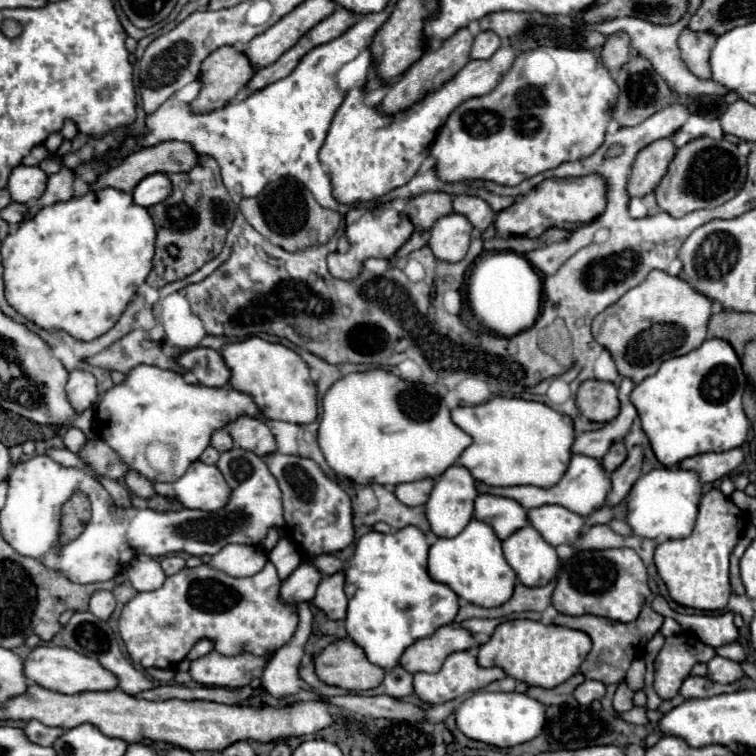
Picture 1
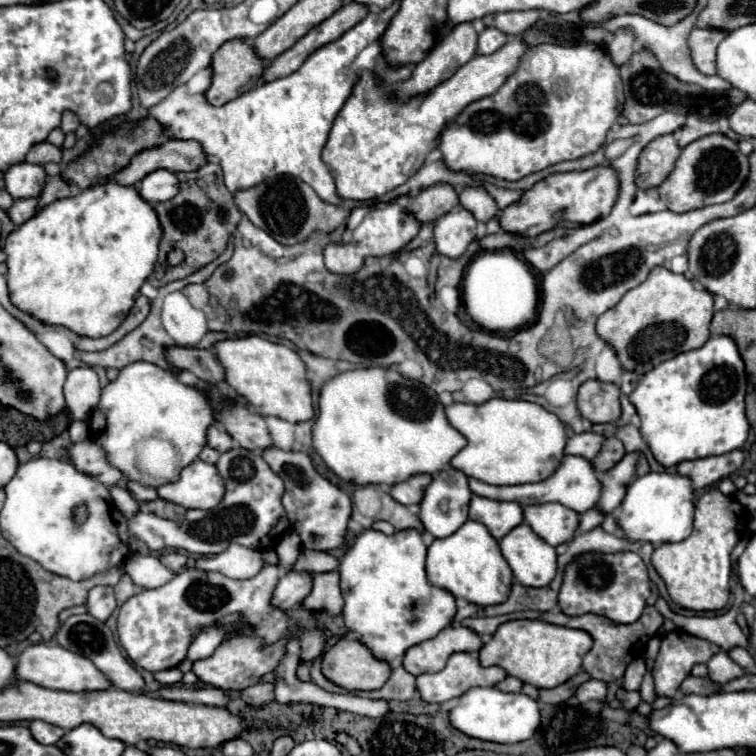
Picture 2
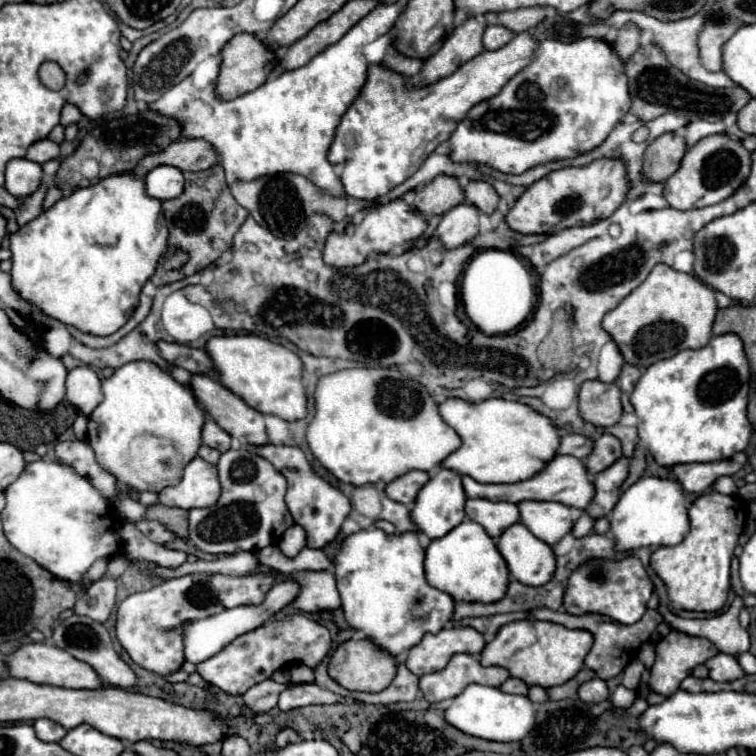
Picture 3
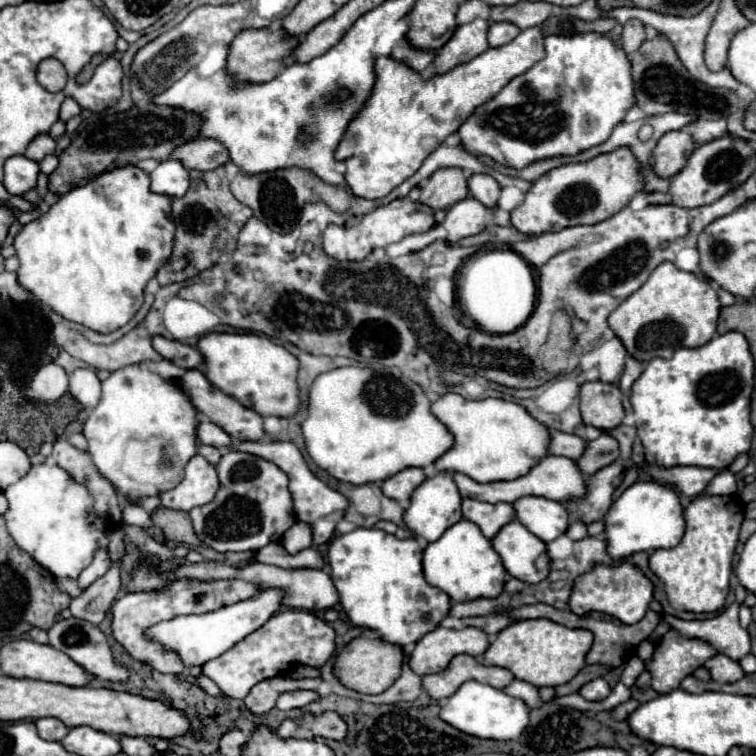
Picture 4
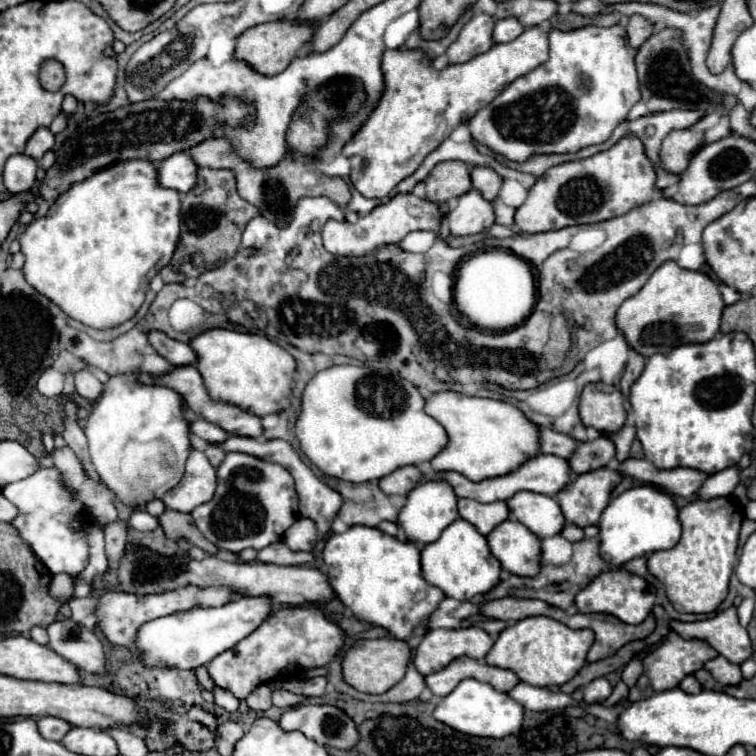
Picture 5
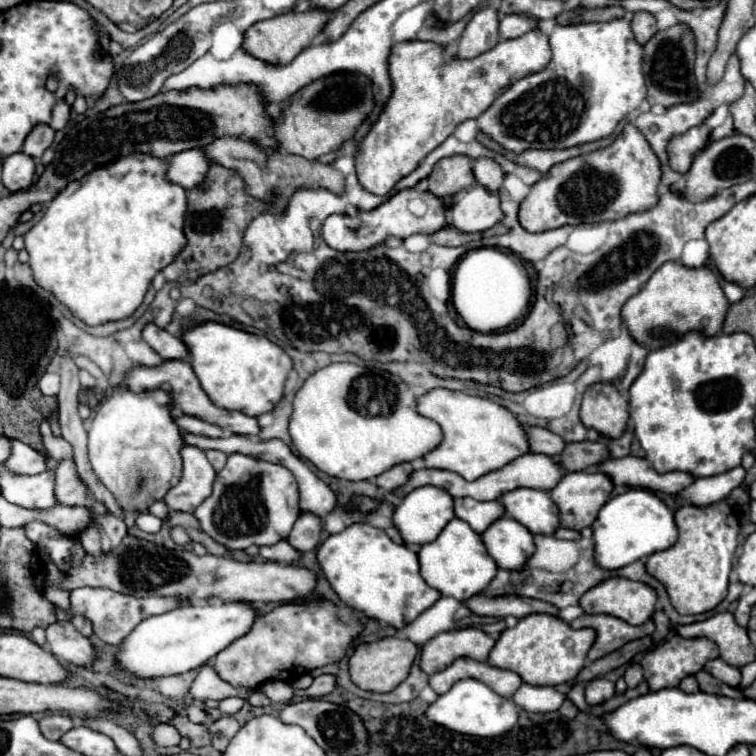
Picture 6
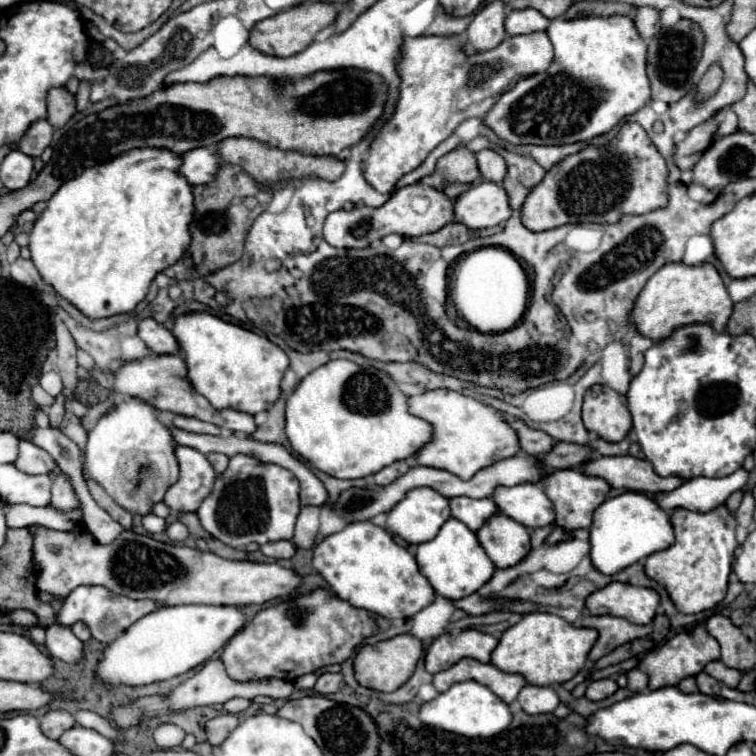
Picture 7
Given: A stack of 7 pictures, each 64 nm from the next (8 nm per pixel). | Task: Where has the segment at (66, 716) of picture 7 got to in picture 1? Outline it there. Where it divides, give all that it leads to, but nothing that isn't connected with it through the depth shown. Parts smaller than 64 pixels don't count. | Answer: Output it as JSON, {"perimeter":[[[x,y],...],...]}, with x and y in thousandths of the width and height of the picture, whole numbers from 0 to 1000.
{"perimeter":[[[40,952],[32,963],[34,974],[40,976],[40,981],[45,984],[53,984],[53,987],[69,987],[71,979],[85,968],[82,963],[66,963],[66,960],[58,960],[56,955],[50,952]]]}

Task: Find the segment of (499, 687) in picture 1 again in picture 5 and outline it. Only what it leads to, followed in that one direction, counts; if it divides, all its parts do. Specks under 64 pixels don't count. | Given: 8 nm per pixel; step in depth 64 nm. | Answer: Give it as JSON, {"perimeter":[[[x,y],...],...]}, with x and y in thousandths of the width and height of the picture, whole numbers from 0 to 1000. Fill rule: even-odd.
{"perimeter":[[[820,899],[812,907],[810,918],[807,919],[804,926],[799,929],[799,931],[802,931],[802,934],[812,934],[813,931],[817,930],[817,926],[824,926],[825,923],[828,923],[831,915],[832,915],[832,910],[823,899]],[[688,902],[680,913],[672,915],[675,923],[688,929],[696,939],[720,942],[720,939],[741,939],[749,934],[765,934],[765,929],[746,915],[730,915],[725,910],[712,910],[704,905]]]}

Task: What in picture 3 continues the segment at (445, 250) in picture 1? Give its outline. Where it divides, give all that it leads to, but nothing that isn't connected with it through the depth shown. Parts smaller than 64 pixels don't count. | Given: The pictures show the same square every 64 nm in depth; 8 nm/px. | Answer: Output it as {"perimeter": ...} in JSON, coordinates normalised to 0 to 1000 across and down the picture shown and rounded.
{"perimeter":[[[611,267],[608,272],[593,278],[585,286],[585,294],[579,296],[579,310],[585,323],[595,331],[616,323],[622,315],[632,310],[632,299],[635,299],[632,288],[635,288],[635,278],[630,278],[630,272],[619,267]]]}

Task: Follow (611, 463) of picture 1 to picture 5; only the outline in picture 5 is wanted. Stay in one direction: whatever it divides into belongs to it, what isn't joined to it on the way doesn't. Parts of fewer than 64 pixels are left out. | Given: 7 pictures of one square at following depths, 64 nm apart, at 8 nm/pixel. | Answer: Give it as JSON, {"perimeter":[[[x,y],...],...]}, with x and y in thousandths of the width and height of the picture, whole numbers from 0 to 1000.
{"perimeter":[[[794,577],[783,585],[765,587],[759,601],[751,606],[751,614],[759,627],[772,627],[804,616],[812,608],[812,603],[815,603],[812,587],[804,579]]]}

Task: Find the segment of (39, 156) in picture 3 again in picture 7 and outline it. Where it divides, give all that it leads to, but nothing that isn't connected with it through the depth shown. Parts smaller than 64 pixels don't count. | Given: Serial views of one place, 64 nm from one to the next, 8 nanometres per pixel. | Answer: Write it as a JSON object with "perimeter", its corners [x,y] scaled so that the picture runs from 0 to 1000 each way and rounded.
{"perimeter":[[[48,159],[42,161],[42,167],[34,172],[34,177],[26,183],[24,188],[24,196],[48,209],[58,201],[58,196],[69,188],[69,177],[71,177],[71,169],[63,164],[63,159]]]}

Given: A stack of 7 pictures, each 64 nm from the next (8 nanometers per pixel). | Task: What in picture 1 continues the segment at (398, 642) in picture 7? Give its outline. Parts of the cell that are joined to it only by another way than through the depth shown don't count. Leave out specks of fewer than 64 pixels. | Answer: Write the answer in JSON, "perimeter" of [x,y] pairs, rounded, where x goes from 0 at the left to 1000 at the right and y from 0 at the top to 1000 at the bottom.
{"perimeter":[[[452,844],[434,852],[418,868],[418,892],[431,905],[479,915],[500,907],[508,899],[511,886],[492,878],[468,847]]]}

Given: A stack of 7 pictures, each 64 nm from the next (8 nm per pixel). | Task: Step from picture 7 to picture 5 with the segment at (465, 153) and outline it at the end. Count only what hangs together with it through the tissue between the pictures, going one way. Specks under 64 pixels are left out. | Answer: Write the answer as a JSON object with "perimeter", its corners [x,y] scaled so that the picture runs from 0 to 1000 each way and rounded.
{"perimeter":[[[608,212],[582,214],[563,235],[563,262],[585,270],[624,251],[622,220]]]}

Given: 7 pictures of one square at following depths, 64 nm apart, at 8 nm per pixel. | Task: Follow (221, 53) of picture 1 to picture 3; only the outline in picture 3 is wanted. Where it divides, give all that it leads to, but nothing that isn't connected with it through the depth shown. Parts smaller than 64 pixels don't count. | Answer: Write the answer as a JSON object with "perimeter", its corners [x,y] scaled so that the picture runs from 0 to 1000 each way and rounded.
{"perimeter":[[[320,42],[312,45],[296,63],[294,63],[294,90],[291,90],[291,101],[288,101],[288,127],[294,132],[307,132],[312,127],[320,127],[325,122],[339,119],[341,114],[347,114],[360,95],[368,87],[368,74],[362,66],[357,66],[349,53],[344,53],[336,45]]]}

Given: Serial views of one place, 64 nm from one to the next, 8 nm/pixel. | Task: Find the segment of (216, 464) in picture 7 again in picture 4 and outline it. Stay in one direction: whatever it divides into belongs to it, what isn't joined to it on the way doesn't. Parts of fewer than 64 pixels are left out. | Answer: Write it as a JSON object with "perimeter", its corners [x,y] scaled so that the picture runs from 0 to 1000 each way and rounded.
{"perimeter":[[[267,590],[262,598],[265,598],[280,616],[286,616],[286,614],[291,611],[294,601],[296,601],[296,595],[291,595],[291,593],[286,593],[286,590]]]}

